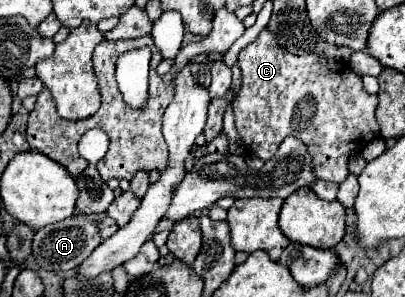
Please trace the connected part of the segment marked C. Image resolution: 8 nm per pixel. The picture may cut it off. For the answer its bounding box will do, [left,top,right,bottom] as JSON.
[233,28,379,184]

